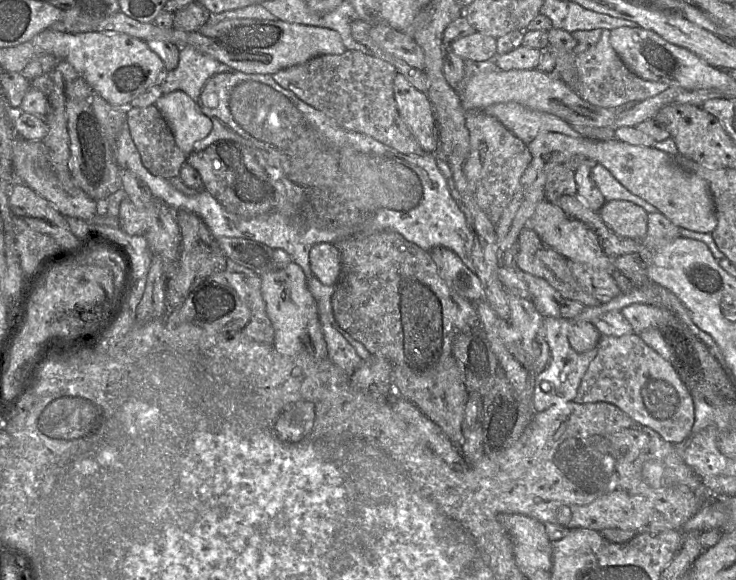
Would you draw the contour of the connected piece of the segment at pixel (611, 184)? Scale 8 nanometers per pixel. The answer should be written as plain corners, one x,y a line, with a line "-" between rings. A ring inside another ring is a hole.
603,165
592,169
592,178
605,198
605,203
615,200
628,201
643,208
647,214
659,212
653,205
630,192

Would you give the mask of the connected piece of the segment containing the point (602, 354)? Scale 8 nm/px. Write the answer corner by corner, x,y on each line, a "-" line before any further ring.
634,333
621,337
601,335
597,354
581,379
575,403
607,402
640,424
676,444
685,439
694,424
692,396
669,361

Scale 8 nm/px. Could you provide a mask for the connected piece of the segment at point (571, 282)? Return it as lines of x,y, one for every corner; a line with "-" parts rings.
526,227
520,232
518,244
517,269
543,278
564,299
576,300
585,307
601,304
574,278
568,260
551,247
545,245
530,227

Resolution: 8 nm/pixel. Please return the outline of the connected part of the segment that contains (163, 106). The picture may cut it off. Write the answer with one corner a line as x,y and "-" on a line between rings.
183,91
161,96
155,106
169,126
177,146
186,155
192,153
194,144
212,130
212,121

